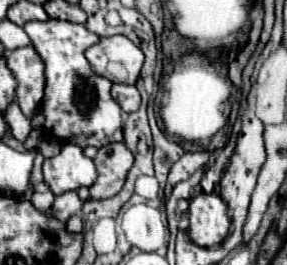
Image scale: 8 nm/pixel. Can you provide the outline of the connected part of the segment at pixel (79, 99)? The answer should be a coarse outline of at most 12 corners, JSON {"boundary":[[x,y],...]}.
{"boundary":[[67,20],[23,26],[45,62],[45,132],[101,148],[121,130],[111,82]]}

